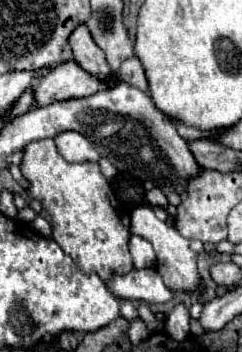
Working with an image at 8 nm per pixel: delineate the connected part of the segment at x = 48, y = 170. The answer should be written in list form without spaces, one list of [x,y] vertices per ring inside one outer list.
[[[40,139],[40,141],[30,141],[24,147],[24,159],[20,167],[22,167],[22,175],[30,181],[28,193],[34,199],[38,199],[52,217],[52,239],[64,249],[64,253],[68,253],[74,259],[74,263],[82,273],[96,273],[106,283],[108,277],[116,277],[116,273],[124,275],[134,269],[132,257],[128,253],[129,211],[119,203],[110,182],[102,177],[100,167],[96,163],[86,163],[86,165],[68,163],[64,161],[64,157],[60,157],[54,139]]]

